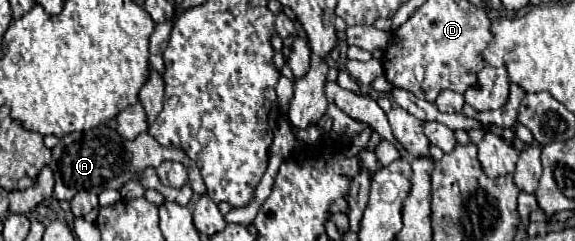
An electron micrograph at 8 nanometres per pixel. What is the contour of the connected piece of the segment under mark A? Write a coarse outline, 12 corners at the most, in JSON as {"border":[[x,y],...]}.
{"border":[[115,129],[69,133],[53,147],[57,201],[79,191],[121,189],[163,159],[199,167],[149,133],[127,141]]}

